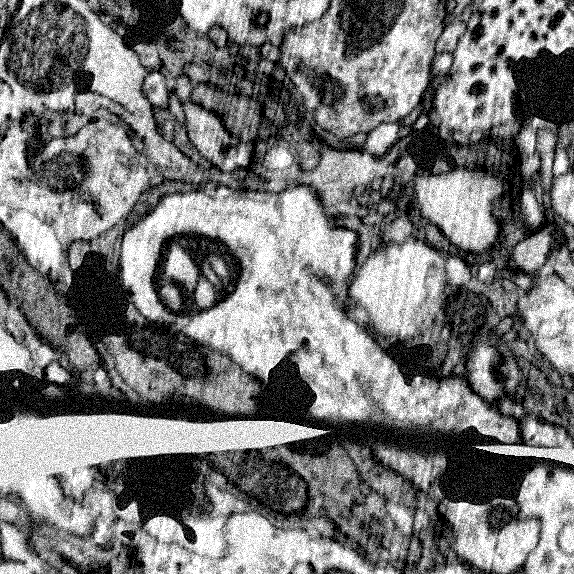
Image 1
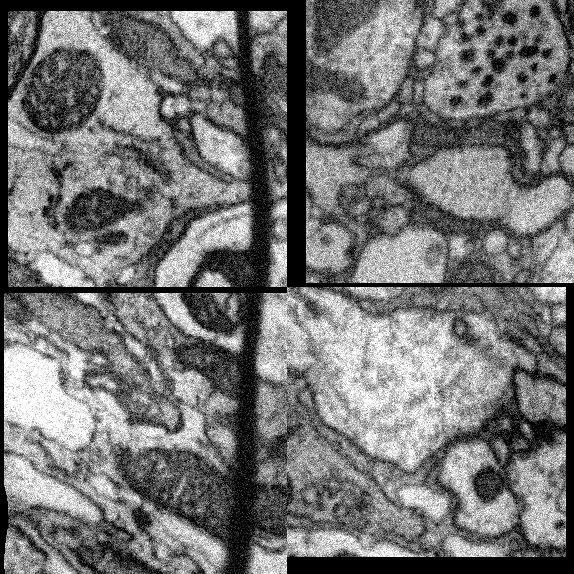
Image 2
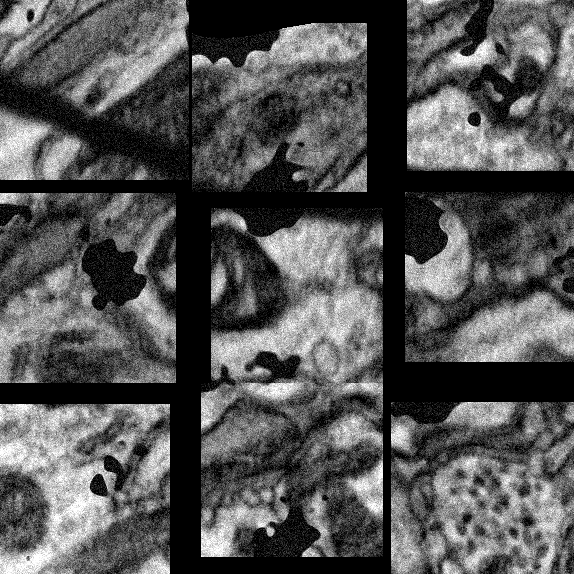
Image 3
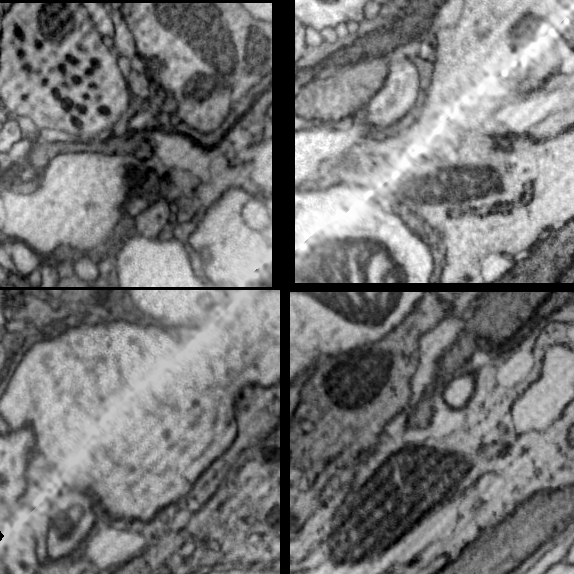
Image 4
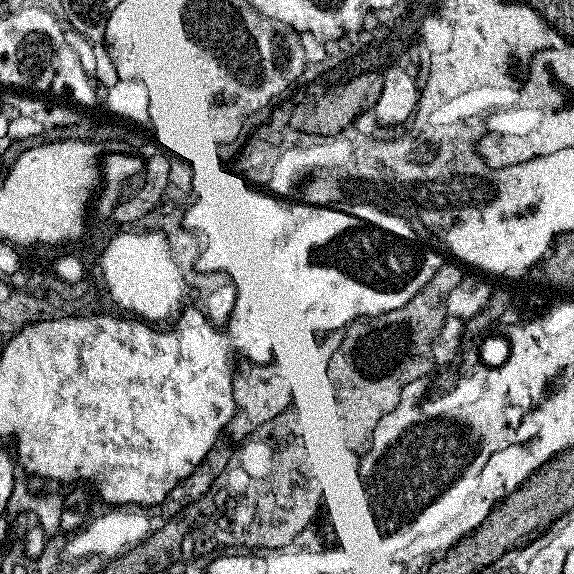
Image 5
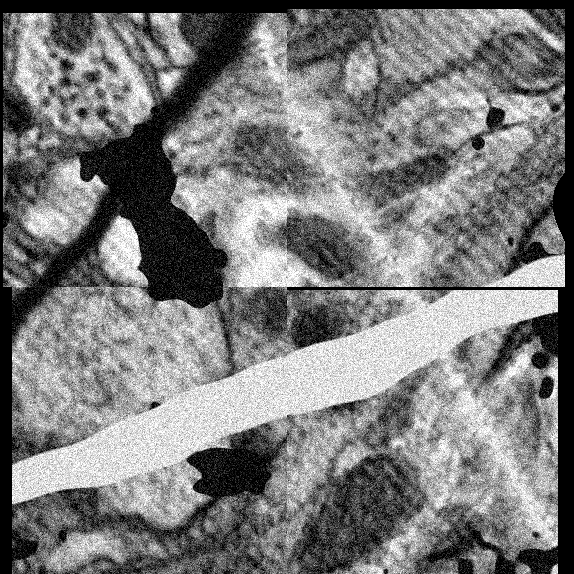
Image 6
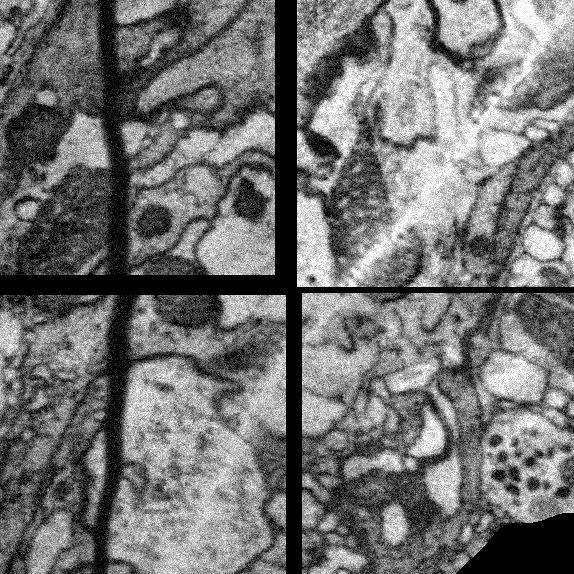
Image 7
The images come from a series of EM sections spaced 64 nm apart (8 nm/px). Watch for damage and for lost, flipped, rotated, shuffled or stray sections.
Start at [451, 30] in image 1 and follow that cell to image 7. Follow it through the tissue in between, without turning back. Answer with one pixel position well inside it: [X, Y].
[554, 399]

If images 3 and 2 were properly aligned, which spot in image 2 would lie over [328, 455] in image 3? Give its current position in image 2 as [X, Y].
[311, 87]

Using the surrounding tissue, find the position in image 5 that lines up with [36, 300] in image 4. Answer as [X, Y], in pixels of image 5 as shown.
[15, 300]

